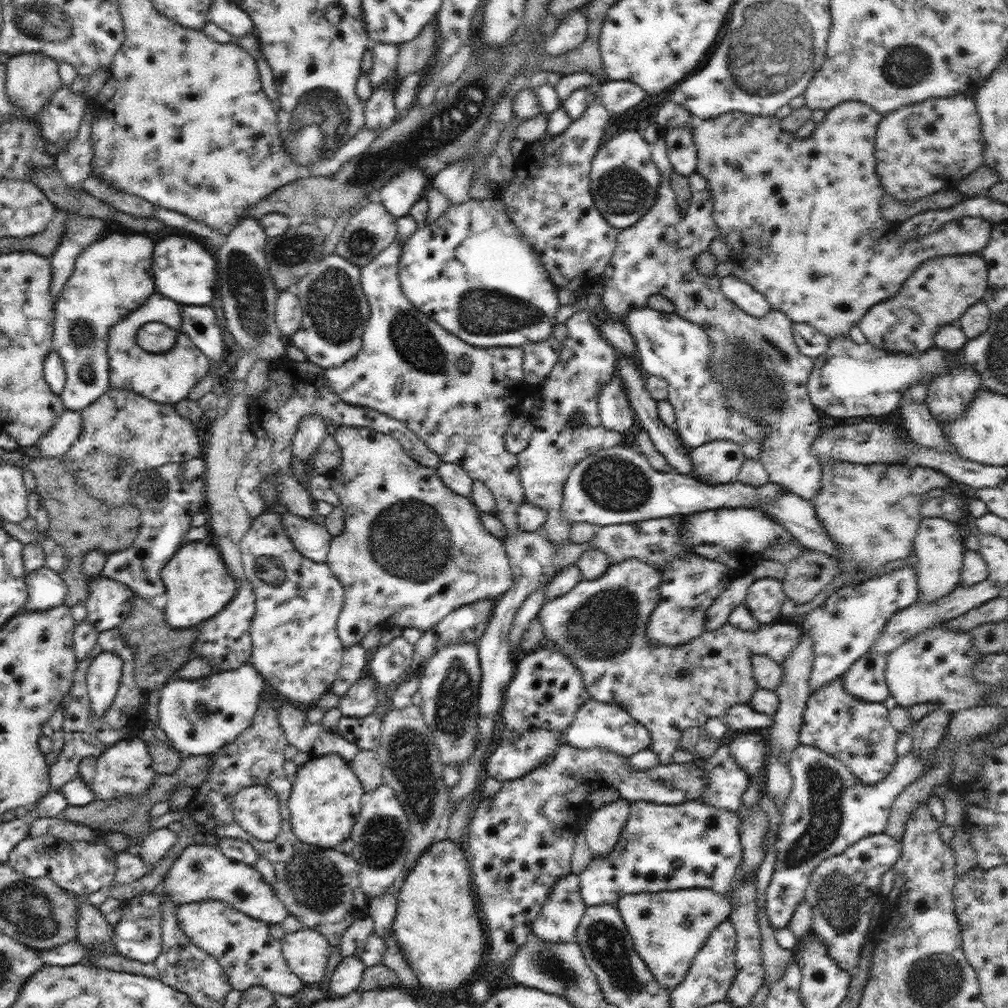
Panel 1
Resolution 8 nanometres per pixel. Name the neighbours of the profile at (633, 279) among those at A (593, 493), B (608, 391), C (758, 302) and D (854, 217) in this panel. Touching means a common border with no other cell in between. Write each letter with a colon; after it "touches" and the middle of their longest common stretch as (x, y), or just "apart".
A: touches (779, 484)
B: apart
C: touches (740, 307)
D: touches (710, 197)

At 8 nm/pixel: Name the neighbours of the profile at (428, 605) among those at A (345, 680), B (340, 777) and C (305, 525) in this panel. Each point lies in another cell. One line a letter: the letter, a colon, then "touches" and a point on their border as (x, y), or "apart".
A: touches (352, 645)
B: apart
C: touches (328, 549)

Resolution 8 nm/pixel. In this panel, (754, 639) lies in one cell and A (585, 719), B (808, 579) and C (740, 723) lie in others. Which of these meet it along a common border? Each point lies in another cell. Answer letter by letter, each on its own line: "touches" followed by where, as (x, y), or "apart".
A: touches (629, 715)
B: apart
C: touches (733, 705)

